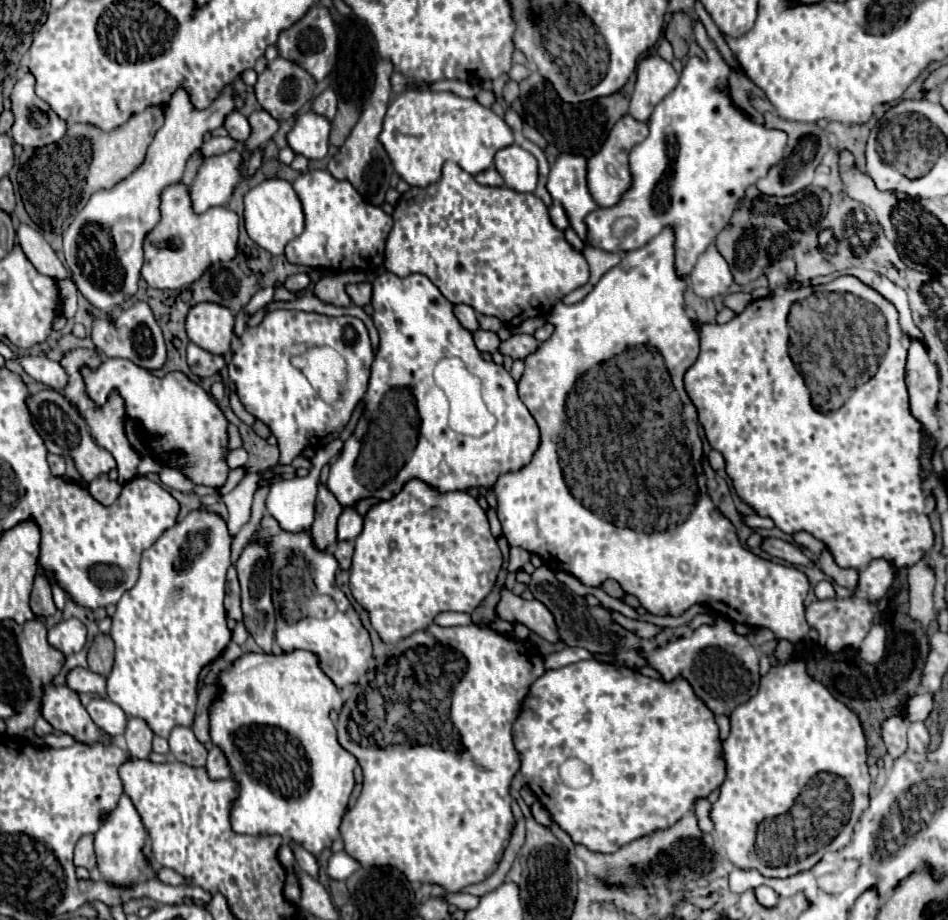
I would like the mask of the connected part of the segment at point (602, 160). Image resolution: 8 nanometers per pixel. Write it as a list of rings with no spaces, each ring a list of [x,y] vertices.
[[[631,114],[621,116],[613,130],[609,132],[605,144],[595,152],[591,158],[587,158],[587,180],[589,180],[589,192],[593,200],[597,200],[599,206],[613,206],[621,198],[621,194],[631,186],[631,174],[629,174],[629,152],[635,144],[643,142],[649,134],[649,128],[645,122],[635,120]]]

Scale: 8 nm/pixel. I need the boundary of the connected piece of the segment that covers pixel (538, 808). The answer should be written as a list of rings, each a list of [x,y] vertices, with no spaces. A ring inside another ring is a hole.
[[[533,802],[531,812],[533,812],[533,818],[535,818],[539,824],[543,824],[543,826],[549,826],[549,824],[551,824],[551,816],[549,816],[549,812],[541,806],[541,802]]]

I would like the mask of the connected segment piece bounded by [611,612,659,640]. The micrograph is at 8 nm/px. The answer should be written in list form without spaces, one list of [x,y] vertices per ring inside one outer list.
[[[611,612],[611,616],[613,616],[613,620],[615,620],[617,624],[621,624],[625,630],[629,630],[629,632],[637,634],[637,636],[639,636],[639,638],[643,638],[643,640],[649,640],[649,638],[653,638],[653,636],[659,632],[659,626],[655,626],[655,624],[625,618],[625,616],[623,616],[623,614],[619,614],[619,612]]]

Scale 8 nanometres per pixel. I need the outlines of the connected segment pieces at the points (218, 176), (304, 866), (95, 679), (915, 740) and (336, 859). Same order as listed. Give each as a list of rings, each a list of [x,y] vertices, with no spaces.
[[[239,148],[219,156],[205,158],[189,188],[193,212],[201,214],[207,208],[221,206],[231,198],[237,182],[241,180],[239,164],[241,164]]]
[[[291,842],[291,848],[293,848],[293,852],[295,852],[295,858],[297,858],[299,868],[301,868],[303,872],[307,872],[311,878],[315,878],[315,880],[317,880],[317,876],[319,876],[319,866],[317,866],[315,856],[313,856],[313,854],[309,854],[307,850],[303,850],[301,846],[293,844],[293,842]]]
[[[87,668],[69,670],[65,680],[67,680],[67,686],[75,692],[95,692],[95,694],[101,694],[103,698],[107,698],[105,696],[105,678]]]
[[[913,722],[909,726],[909,750],[925,752],[929,744],[929,732],[923,722]]]
[[[337,852],[329,858],[329,864],[327,864],[327,874],[333,878],[333,880],[347,880],[355,870],[359,868],[359,862],[353,860],[351,856],[347,856],[345,852]]]

